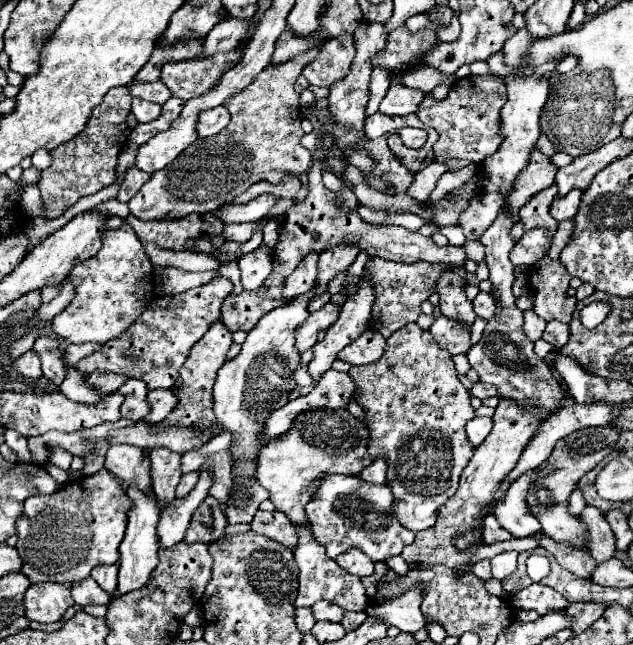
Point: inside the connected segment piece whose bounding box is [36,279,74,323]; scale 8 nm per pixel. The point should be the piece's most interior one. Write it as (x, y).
(54, 299)

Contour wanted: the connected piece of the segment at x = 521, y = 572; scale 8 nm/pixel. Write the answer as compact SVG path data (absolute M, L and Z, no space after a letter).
M524 551L524 553L520 553L520 557L518 557L518 569L516 569L508 579L502 581L504 591L508 591L508 593L518 593L520 589L532 585L532 579L530 579L528 573L526 573L526 559L528 559L530 555L534 555L534 553L538 553L538 551Z

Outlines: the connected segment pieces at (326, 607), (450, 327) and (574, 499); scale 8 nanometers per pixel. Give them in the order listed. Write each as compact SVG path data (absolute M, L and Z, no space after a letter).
M318 601L312 607L312 613L314 613L316 621L334 621L334 623L340 623L342 617L344 617L344 609L338 607L338 605L330 605L328 601Z
M444 315L436 317L436 321L430 327L430 333L434 335L440 349L446 349L450 355L468 353L470 349L470 333L460 331L460 327L456 327L452 319L444 319Z
M576 489L576 491L568 497L568 511L570 511L570 515L580 517L580 513L582 513L584 507L586 507L586 501L584 501L584 497L582 497L582 491Z

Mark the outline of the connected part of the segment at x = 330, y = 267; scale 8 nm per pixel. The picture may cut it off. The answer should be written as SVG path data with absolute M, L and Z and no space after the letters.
M336 247L336 251L324 251L324 255L320 255L318 261L316 295L322 295L328 289L328 283L356 261L356 255L356 247Z

